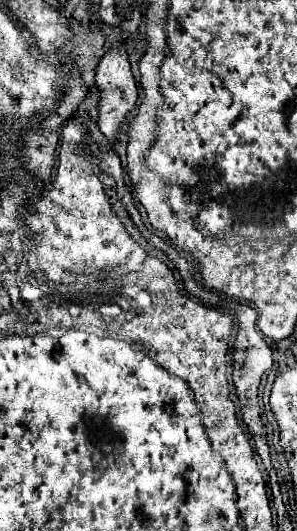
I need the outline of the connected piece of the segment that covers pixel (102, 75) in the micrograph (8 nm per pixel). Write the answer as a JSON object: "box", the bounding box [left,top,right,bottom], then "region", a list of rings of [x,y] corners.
{"box":[96,45,138,139],"region":[[[116,45],[110,51],[106,51],[106,55],[96,65],[96,87],[100,91],[98,127],[108,139],[114,139],[118,135],[122,121],[126,119],[126,115],[134,109],[134,105],[138,101],[138,87],[136,87],[136,81],[132,77],[132,71],[130,71],[126,49],[122,45]]]}

